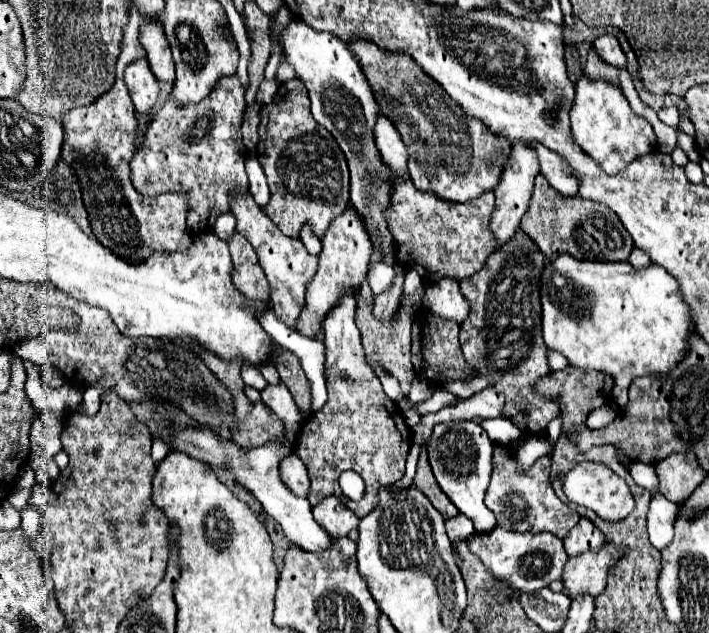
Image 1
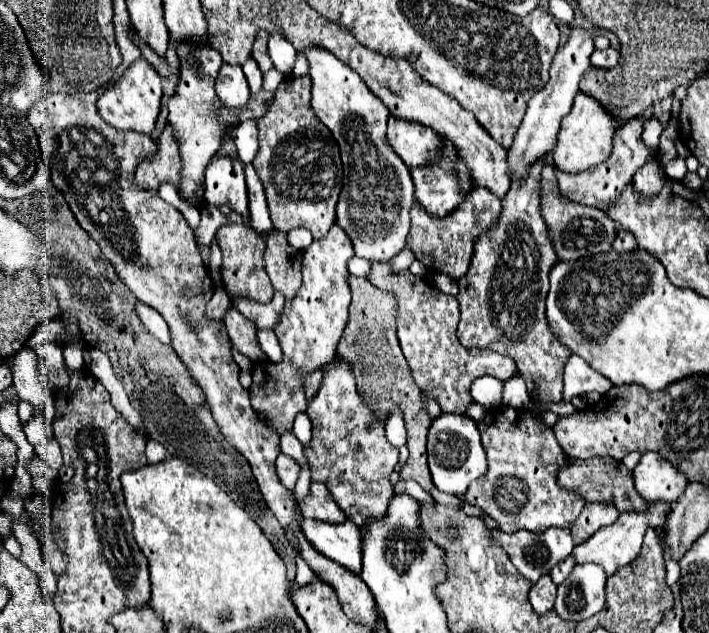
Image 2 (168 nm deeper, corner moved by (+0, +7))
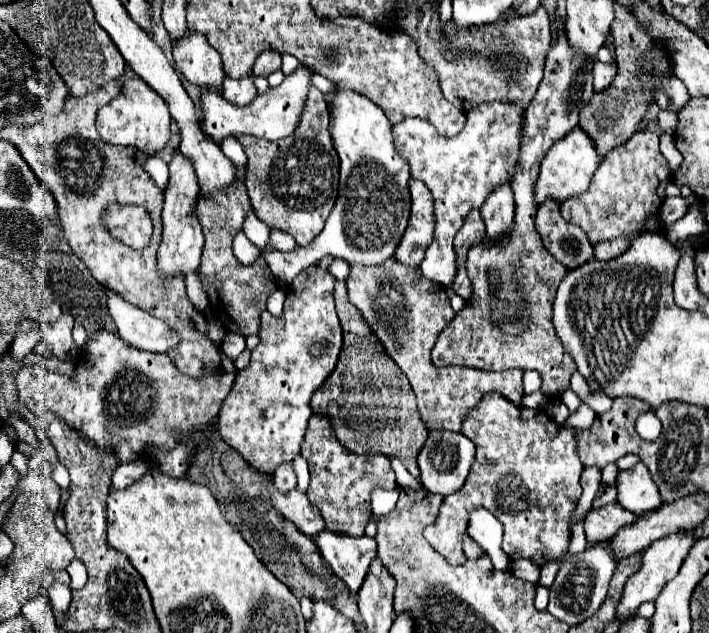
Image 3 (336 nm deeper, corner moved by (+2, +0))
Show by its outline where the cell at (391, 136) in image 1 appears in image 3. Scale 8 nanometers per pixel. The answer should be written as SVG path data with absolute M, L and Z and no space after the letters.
M484 103L468 111L466 117L468 121L456 137L442 137L428 121L416 117L404 119L392 127L396 151L408 161L412 177L426 183L436 201L436 233L426 249L424 261L420 263L420 271L426 279L444 287L452 285L456 275L456 253L452 247L454 235L462 227L470 209L478 209L496 185L512 179L520 149L522 111L516 105Z

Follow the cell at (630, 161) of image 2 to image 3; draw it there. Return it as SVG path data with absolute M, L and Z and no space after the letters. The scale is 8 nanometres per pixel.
M638 129L626 143L614 147L612 151L608 151L608 155L604 155L602 165L594 173L588 191L560 203L560 211L566 221L580 225L586 231L588 239L596 245L600 241L638 231L642 227L642 221L658 211L658 207L664 203L664 189L670 179L672 173L658 149L658 135L648 129Z

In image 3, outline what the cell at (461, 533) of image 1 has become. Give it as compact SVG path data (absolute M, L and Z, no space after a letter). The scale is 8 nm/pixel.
M320 531L314 537L320 555L330 565L336 577L340 577L350 593L358 593L374 558L377 543L374 537L348 537L332 531Z

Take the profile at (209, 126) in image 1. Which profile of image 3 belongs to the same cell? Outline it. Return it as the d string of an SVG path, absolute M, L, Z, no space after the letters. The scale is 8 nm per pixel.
M224 77L222 97L226 101L234 103L234 105L252 103L252 99L256 97L256 87L252 83L252 77L246 77L246 79L230 79L230 77Z

